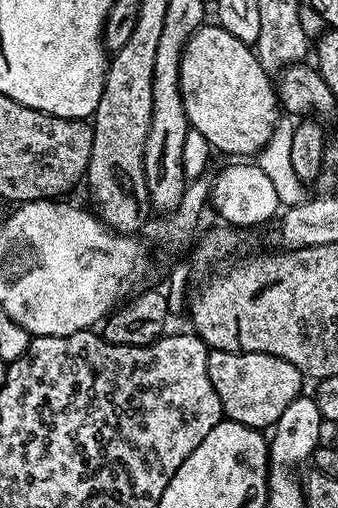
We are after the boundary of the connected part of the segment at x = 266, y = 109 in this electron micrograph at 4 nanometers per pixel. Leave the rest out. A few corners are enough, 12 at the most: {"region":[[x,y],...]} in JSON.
{"region":[[219,25],[182,53],[189,128],[256,157],[282,116],[255,50]]}

